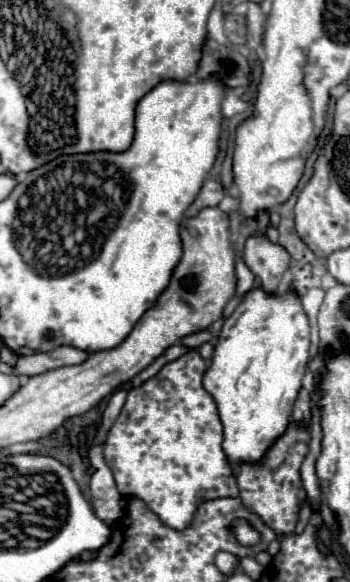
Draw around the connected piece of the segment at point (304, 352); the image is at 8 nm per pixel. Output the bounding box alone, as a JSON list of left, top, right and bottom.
[203,287,309,471]

